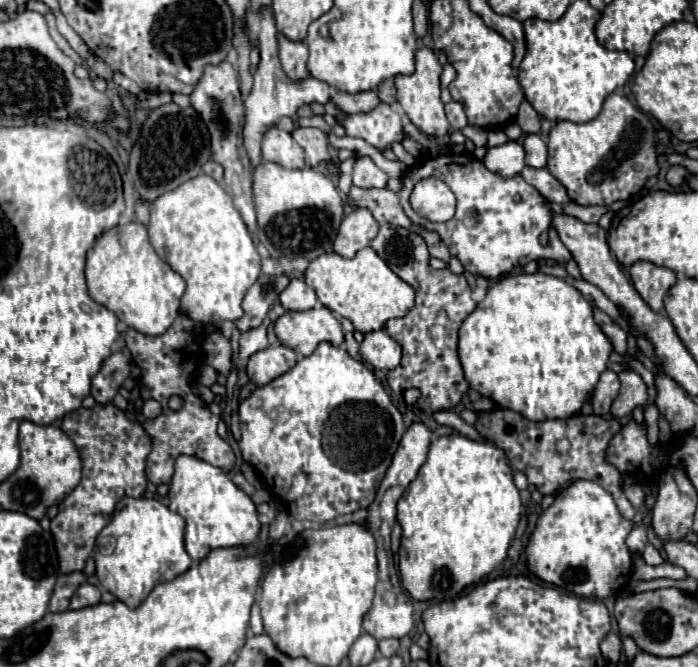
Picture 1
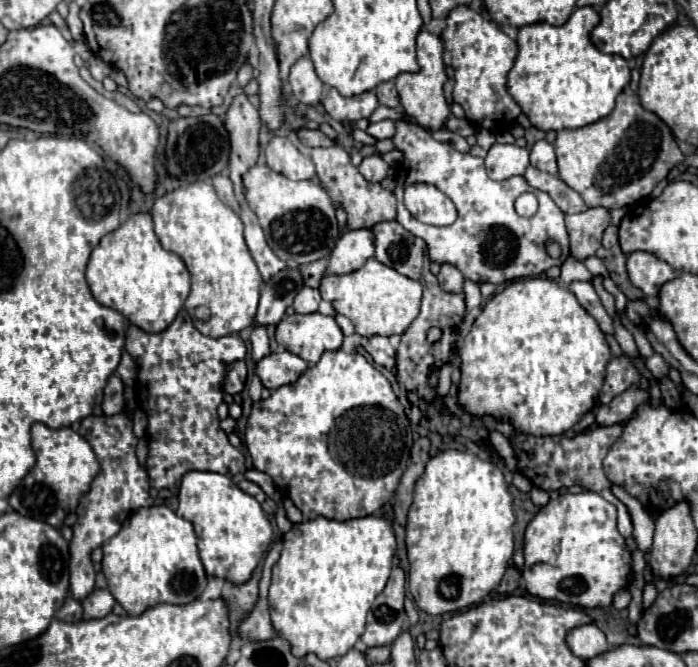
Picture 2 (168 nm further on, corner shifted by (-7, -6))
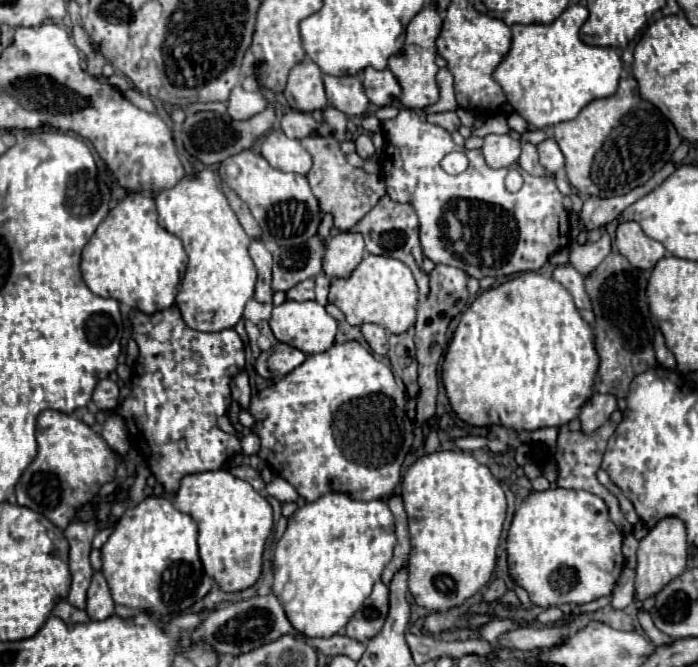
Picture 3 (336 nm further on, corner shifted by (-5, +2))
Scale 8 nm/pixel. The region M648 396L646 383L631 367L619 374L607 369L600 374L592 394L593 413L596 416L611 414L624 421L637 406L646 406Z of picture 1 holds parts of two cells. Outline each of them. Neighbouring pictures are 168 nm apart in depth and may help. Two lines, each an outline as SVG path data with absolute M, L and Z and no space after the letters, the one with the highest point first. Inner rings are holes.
M628 366L627 369L619 372L618 377L621 386L617 398L612 402L610 414L624 421L631 417L637 406L646 406L649 394L646 383L639 374L631 370L631 367Z
M607 369L600 374L591 399L594 415L608 416L610 414L612 402L617 398L620 386L618 373Z

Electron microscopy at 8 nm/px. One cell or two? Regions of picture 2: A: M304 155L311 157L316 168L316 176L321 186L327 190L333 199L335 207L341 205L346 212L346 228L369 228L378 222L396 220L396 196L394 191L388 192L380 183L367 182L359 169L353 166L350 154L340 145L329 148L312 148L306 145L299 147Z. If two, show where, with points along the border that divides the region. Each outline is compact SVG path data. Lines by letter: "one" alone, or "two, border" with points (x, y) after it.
A: one

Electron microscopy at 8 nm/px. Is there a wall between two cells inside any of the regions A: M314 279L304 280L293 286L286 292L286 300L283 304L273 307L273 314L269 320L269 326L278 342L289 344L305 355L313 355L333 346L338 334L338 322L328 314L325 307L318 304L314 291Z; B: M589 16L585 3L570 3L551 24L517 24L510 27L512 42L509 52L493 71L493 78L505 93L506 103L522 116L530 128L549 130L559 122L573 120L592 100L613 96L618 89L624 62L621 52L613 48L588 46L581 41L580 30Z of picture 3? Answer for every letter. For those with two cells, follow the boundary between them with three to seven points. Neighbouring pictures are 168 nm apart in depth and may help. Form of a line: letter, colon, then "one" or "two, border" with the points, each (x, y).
A: two, border (286, 299), (297, 301), (313, 300)
B: one

